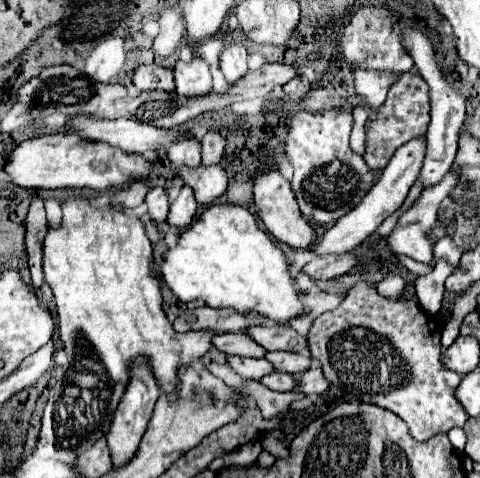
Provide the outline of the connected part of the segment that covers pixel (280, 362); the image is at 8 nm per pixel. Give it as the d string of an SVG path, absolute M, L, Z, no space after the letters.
M271 351L265 355L267 361L275 367L275 371L285 371L291 375L299 375L311 367L311 359L303 357L299 353L289 353L289 351Z

